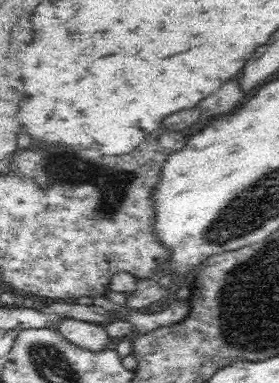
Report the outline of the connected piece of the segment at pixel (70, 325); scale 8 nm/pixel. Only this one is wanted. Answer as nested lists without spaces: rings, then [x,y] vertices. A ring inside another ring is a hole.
[[[62,318],[55,327],[71,344],[100,352],[110,346],[110,337],[104,325],[89,323],[76,318]]]

